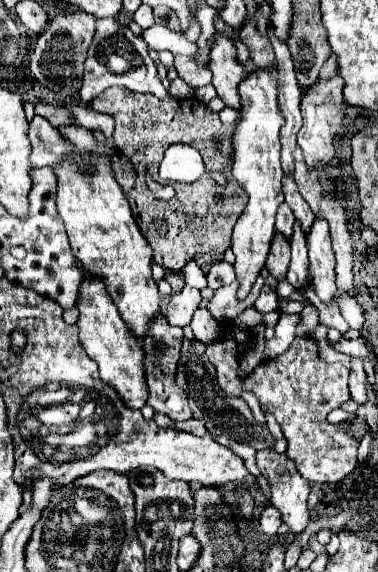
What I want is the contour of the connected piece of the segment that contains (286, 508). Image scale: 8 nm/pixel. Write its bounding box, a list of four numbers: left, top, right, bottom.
[258,451,310,533]

